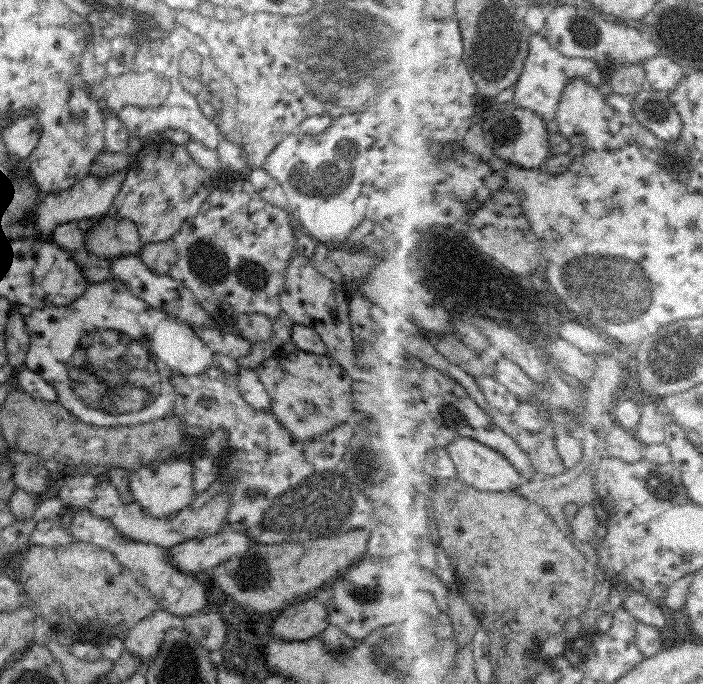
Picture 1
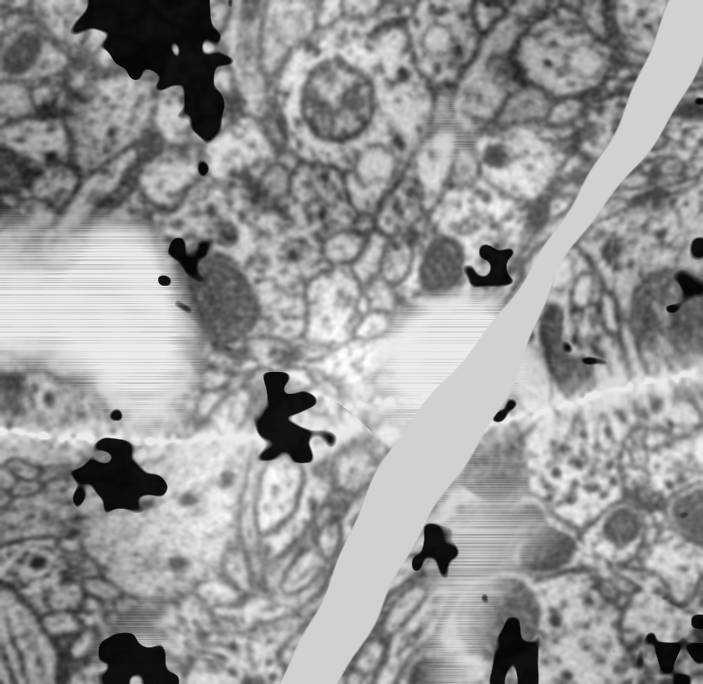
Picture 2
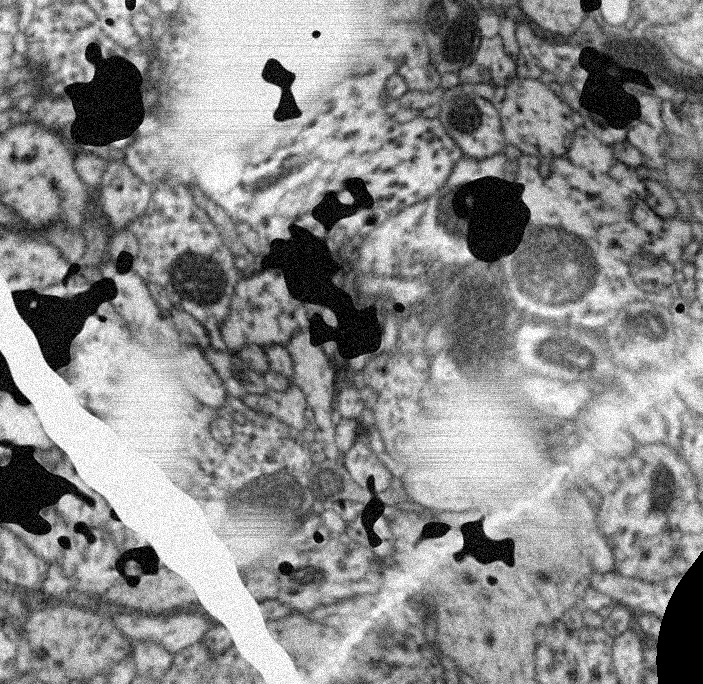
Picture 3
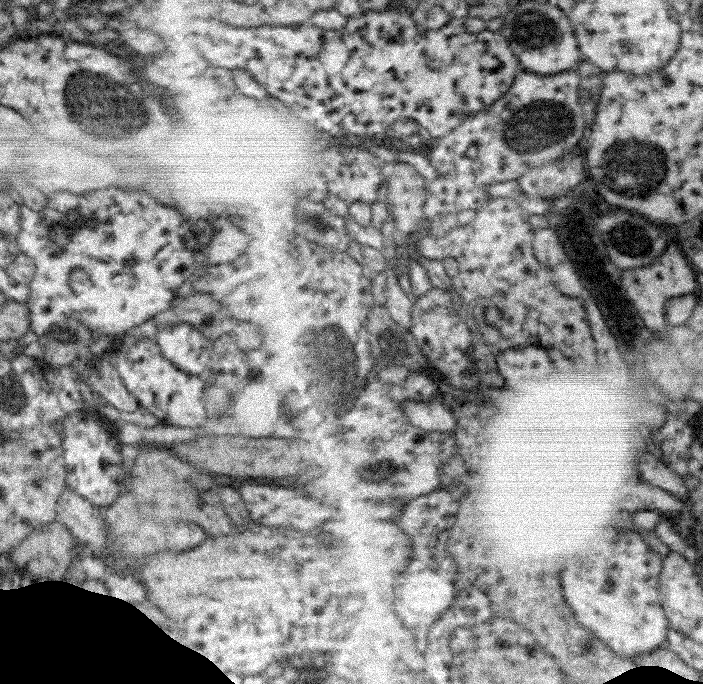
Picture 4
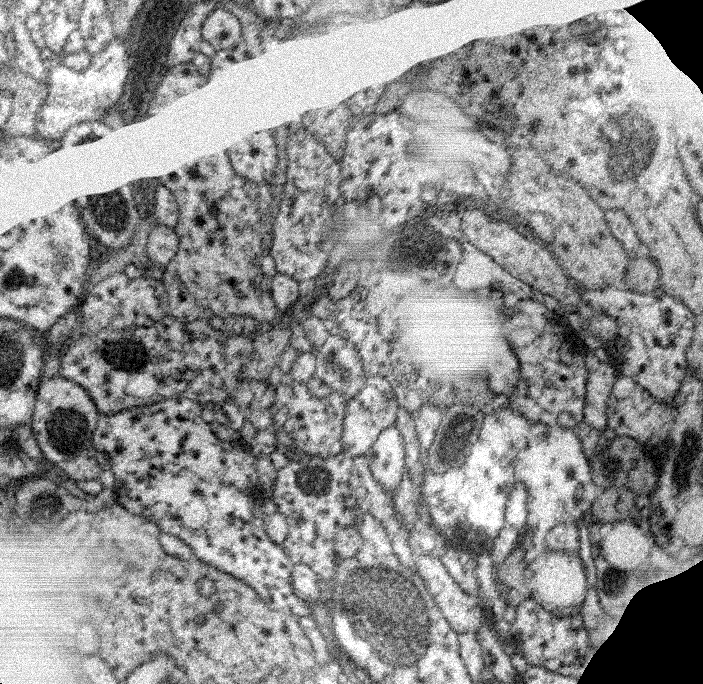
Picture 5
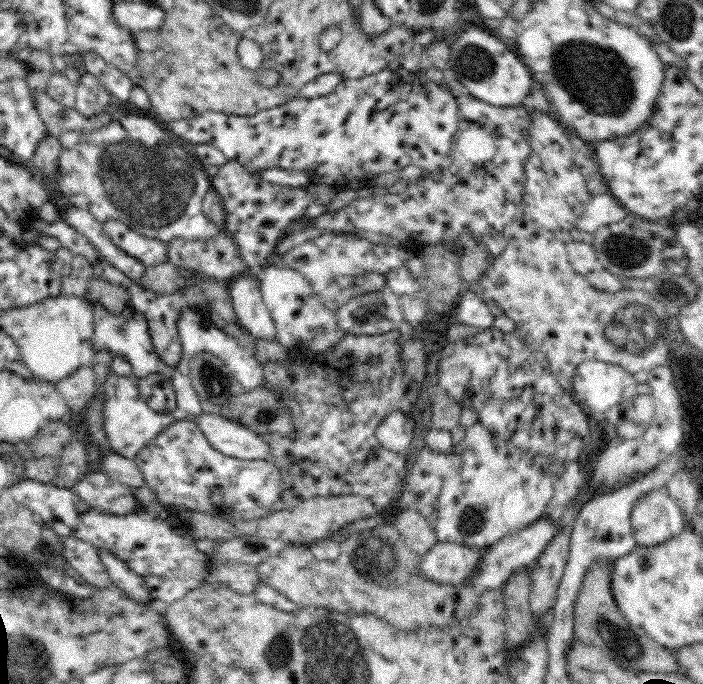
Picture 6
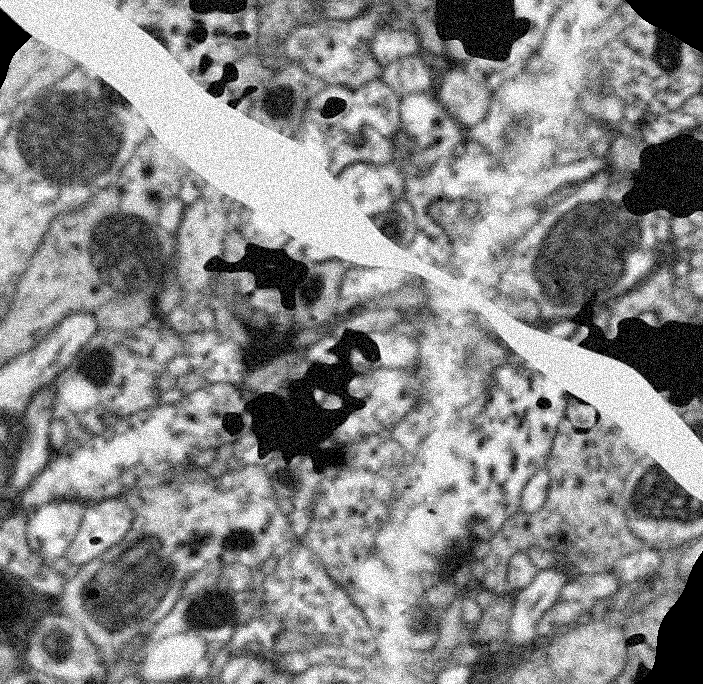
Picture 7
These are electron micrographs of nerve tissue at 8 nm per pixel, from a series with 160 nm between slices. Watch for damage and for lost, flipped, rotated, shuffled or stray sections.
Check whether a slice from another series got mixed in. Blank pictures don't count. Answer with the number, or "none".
none

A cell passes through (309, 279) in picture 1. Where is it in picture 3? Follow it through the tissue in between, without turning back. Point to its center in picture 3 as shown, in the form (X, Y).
(314, 374)

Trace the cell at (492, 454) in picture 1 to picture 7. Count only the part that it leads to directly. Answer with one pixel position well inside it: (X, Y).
(103, 524)

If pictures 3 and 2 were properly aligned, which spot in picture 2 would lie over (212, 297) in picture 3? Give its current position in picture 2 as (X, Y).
(426, 283)

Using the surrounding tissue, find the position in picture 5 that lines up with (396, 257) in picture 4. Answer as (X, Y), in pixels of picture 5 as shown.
(294, 320)

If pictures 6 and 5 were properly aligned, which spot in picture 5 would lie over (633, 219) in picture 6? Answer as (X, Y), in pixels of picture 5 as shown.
(86, 232)

